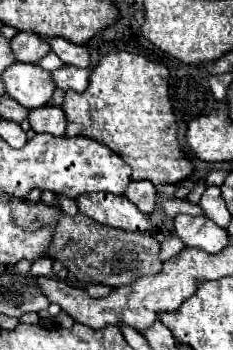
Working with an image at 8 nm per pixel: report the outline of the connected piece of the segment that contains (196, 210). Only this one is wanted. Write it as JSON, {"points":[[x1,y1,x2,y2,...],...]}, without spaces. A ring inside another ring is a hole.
{"points":[[175,197,173,199,165,199,161,203,161,207,163,207,163,213,169,215,169,217,175,217,177,213,187,213,187,215,193,215,193,217,203,215,203,209,199,205,193,205,193,203,187,203,183,199,175,199]]}

